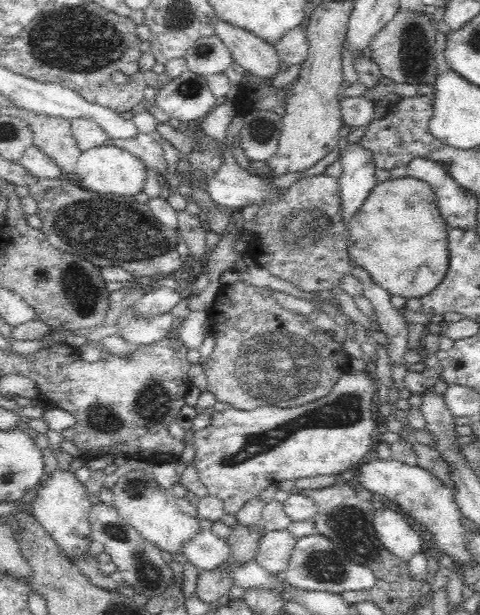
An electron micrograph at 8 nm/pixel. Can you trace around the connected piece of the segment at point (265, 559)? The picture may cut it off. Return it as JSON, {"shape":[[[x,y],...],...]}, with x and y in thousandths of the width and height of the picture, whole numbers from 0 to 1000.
{"shape":[[[600,860],[554,867],[542,880],[533,907],[538,919],[565,933],[594,928],[619,878]]]}

